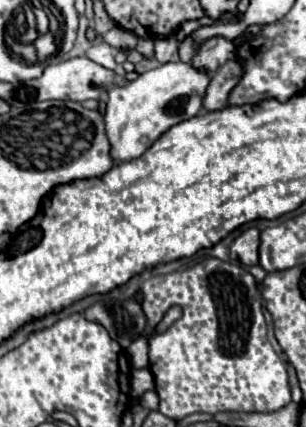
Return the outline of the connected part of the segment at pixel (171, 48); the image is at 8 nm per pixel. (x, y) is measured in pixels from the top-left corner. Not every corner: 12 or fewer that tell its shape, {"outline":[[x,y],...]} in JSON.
{"outline":[[175,35],[155,39],[159,63],[179,61]]}

